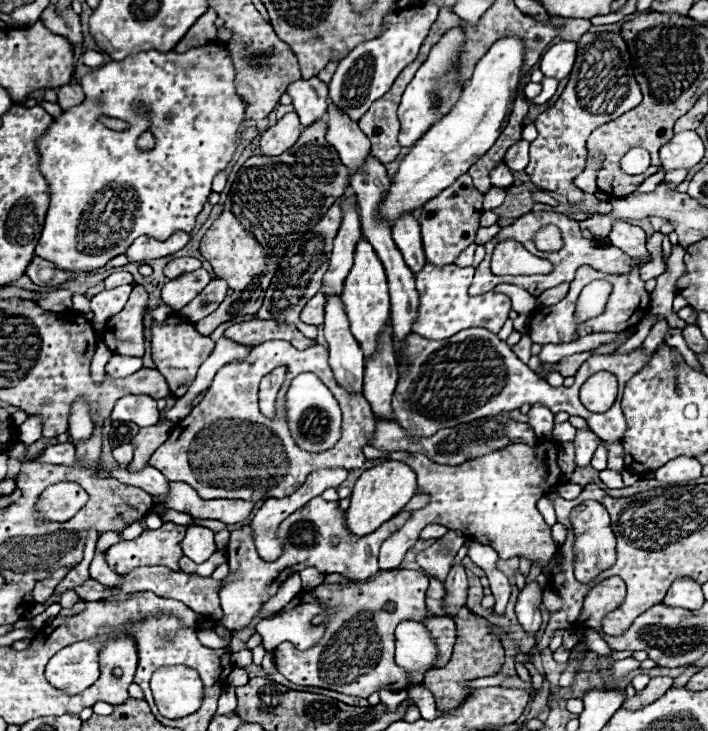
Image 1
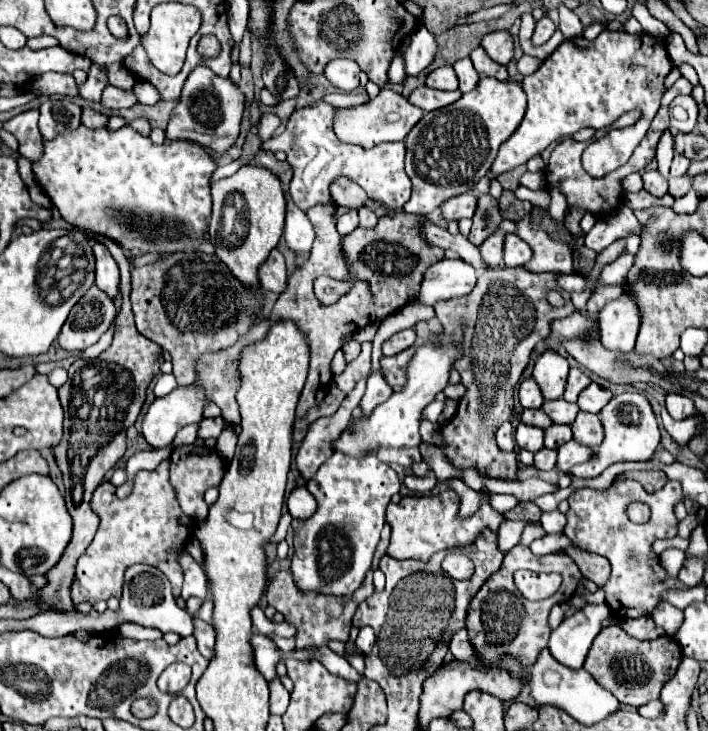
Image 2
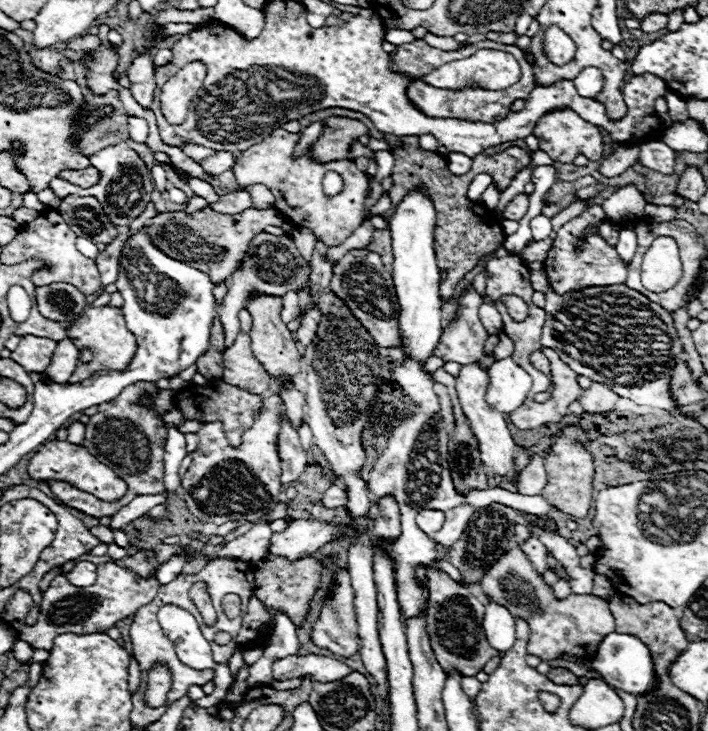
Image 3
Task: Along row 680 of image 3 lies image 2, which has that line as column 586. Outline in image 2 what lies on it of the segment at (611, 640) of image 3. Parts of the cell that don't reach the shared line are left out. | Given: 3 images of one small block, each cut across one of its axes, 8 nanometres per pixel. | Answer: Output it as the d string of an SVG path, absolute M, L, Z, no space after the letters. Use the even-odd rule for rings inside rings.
M588 604L574 616L566 618L548 640L548 650L566 668L580 670L592 646L592 640L602 630L602 620L610 618L610 608L602 604Z

